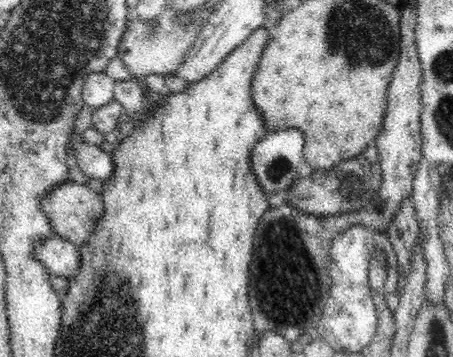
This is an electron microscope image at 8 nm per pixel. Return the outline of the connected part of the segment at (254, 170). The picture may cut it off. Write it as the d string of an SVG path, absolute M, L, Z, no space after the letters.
M294 128L268 130L262 140L255 144L250 151L249 169L264 192L278 192L278 190L284 190L293 184L299 170L305 165L304 145L304 136Z

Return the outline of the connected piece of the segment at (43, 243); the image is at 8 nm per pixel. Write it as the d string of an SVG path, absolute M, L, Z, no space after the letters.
M56 235L40 240L32 250L32 257L40 261L50 274L66 279L72 278L80 268L80 247Z

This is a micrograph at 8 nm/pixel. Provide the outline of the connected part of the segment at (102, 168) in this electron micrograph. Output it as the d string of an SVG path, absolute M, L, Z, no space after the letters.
M84 141L76 143L73 149L68 150L68 158L73 159L86 177L95 178L102 183L114 174L114 159L112 150L100 146L89 146Z

